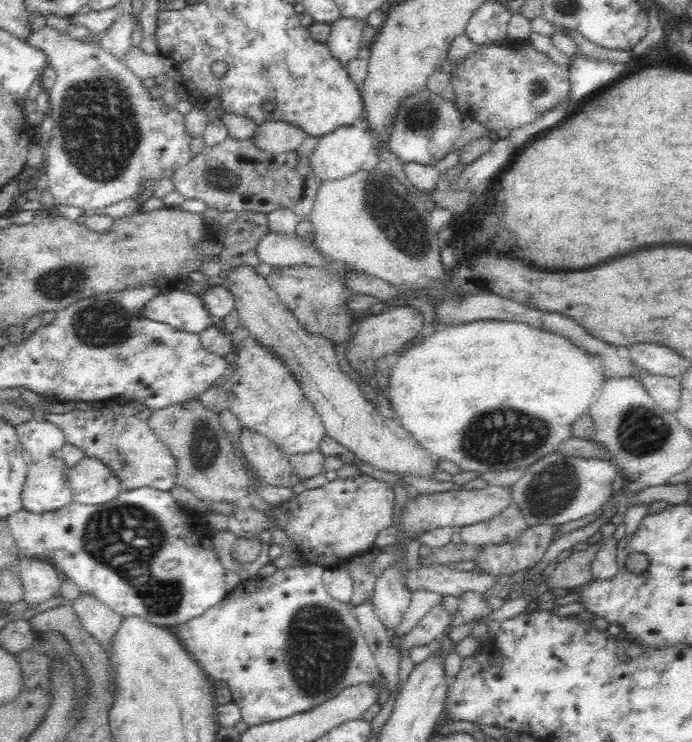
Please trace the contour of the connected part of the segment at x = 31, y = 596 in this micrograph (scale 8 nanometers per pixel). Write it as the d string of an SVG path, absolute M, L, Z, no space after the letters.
M31 557L19 558L22 605L37 606L58 596L62 576L48 562Z

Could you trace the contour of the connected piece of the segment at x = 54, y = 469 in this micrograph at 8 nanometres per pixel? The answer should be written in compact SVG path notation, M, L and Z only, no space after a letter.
M32 416L31 419L18 423L15 431L28 456L28 472L22 490L23 508L35 513L58 510L72 500L72 487L67 479L66 463L59 452L67 441L62 429L46 419Z

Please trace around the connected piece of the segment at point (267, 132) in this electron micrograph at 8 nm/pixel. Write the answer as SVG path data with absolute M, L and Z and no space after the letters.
M266 120L258 125L252 138L261 150L282 154L298 149L307 137L304 128L290 122Z

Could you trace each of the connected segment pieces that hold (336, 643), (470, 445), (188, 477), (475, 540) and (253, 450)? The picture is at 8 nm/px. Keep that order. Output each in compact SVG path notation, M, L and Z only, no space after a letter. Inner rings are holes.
M316 563L297 564L290 568L280 568L280 570L274 572L272 576L262 576L262 580L254 578L247 582L242 581L236 588L228 592L216 606L208 608L207 611L204 611L197 618L188 620L188 622L184 622L184 624L175 627L176 637L180 640L180 643L182 642L181 645L186 648L187 652L205 670L205 673L216 680L225 680L228 682L229 690L233 695L233 703L240 708L244 724L248 724L248 726L258 726L266 722L282 720L293 714L311 710L314 706L326 702L328 698L334 698L336 694L339 694L347 687L358 684L369 684L370 686L374 686L374 689L378 689L376 703L381 705L381 707L389 700L391 690L389 690L389 686L386 685L386 679L384 679L382 671L378 668L376 659L373 657L373 652L365 640L365 635L359 626L358 620L355 618L353 606L352 604L348 605L330 597L330 594L324 587L322 577L324 569L324 566Z
M497 320L472 321L457 325L448 324L442 328L429 328L429 335L422 342L418 342L414 346L409 345L405 351L397 353L390 360L390 368L388 390L384 394L390 403L390 408L392 408L395 418L404 427L404 430L407 430L420 443L422 448L440 459L454 462L462 471L472 470L480 473L506 470L516 464L530 466L533 462L539 461L542 457L552 453L559 445L559 442L572 437L570 430L572 422L582 413L587 412L590 403L593 401L594 393L606 380L602 374L602 363L597 358L584 354L582 349L578 350L574 344L568 342L567 338L550 332L534 330L528 324L498 322ZM504 400L508 400L508 418L502 416L502 412L496 412L498 406Z
M199 398L151 409L146 419L148 428L175 458L177 485L184 486L209 504L238 501L248 493L248 475L243 463L236 456L232 443L220 423L219 413L202 405Z
M511 500L504 510L488 520L459 528L457 540L470 545L510 542L518 538L527 526L518 503Z
M242 428L239 437L248 468L259 482L289 488L302 482L290 466L288 455L272 441L245 428Z

